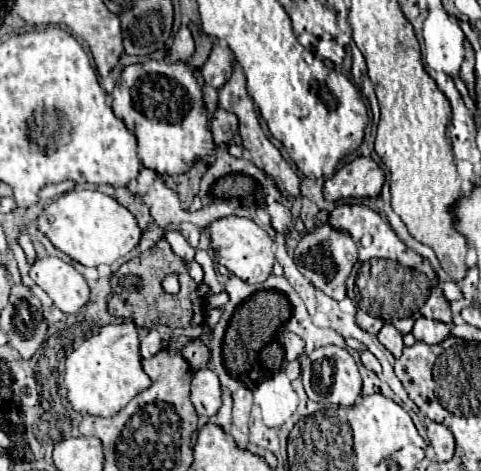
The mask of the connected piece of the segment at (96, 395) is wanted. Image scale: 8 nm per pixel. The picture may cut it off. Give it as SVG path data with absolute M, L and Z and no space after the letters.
M132 321L102 325L98 333L90 335L80 347L66 357L66 389L68 401L78 413L112 417L124 409L138 393L152 385L152 379L140 365L138 329Z

